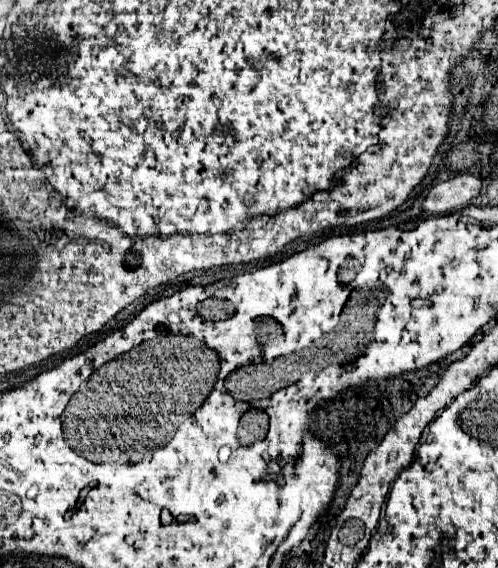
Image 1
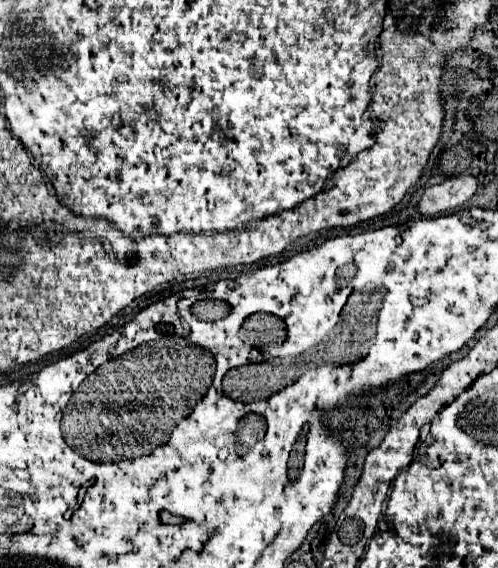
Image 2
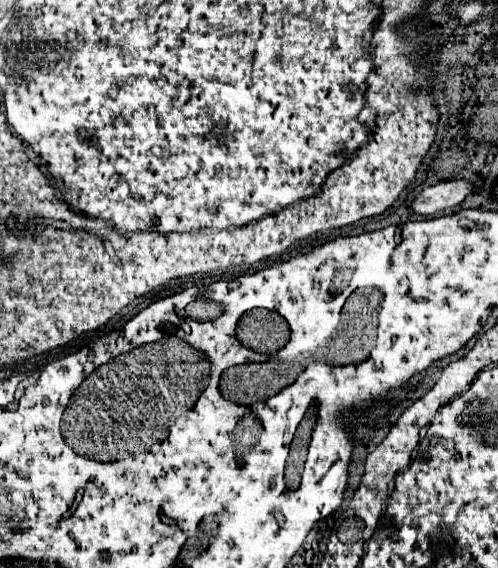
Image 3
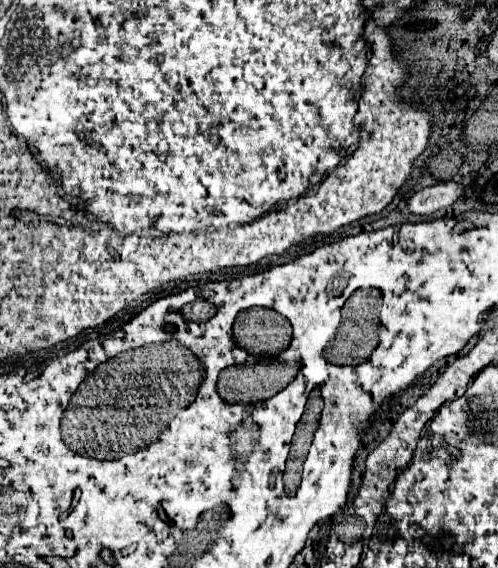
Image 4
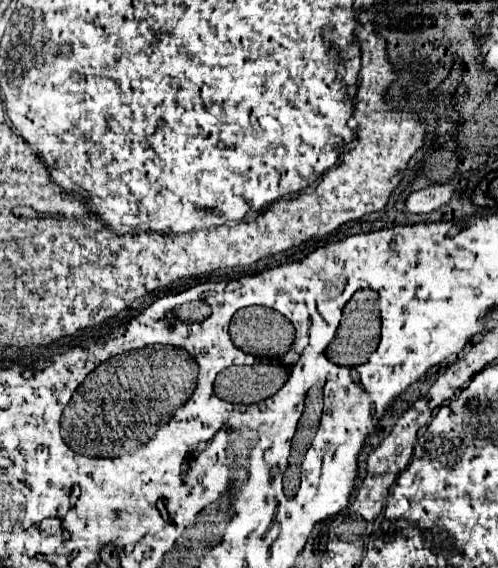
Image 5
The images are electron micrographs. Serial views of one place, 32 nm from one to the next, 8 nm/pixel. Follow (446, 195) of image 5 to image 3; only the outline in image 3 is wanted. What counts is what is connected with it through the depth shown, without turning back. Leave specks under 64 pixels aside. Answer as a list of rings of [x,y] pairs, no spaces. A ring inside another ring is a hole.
[[[444,180],[436,186],[424,188],[412,204],[412,210],[422,216],[432,216],[460,206],[472,192],[474,184],[470,180]]]

